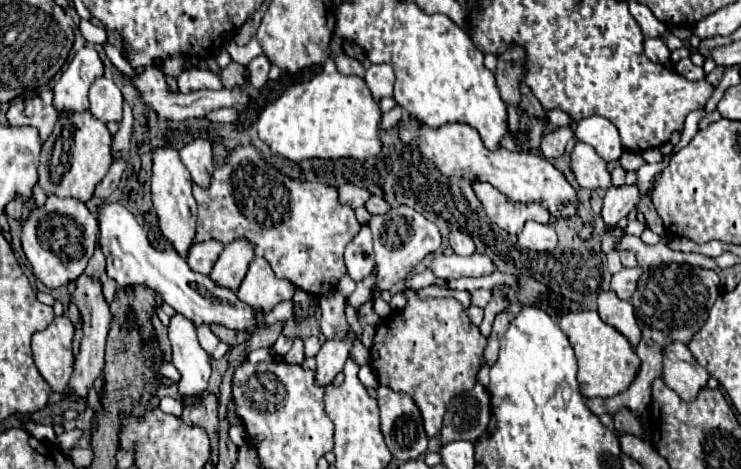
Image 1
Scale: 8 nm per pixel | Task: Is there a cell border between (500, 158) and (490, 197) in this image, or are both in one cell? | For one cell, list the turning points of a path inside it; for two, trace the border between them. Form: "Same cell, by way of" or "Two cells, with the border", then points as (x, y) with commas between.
Two cells, with the border (471, 183), (483, 181), (483, 183), (491, 184), (498, 192), (501, 192), (506, 198), (514, 202), (540, 203), (549, 210), (552, 222)

